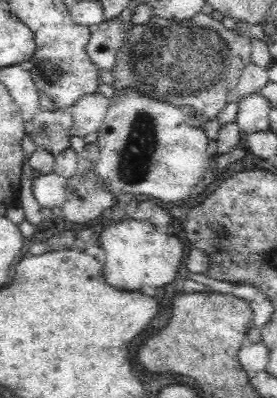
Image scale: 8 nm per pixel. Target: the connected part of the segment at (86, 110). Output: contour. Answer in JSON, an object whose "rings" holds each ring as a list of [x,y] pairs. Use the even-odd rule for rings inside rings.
{"rings":[[[97,91],[91,95],[84,95],[74,102],[69,109],[72,116],[71,135],[84,137],[88,133],[97,132],[110,104],[111,99]]]}

